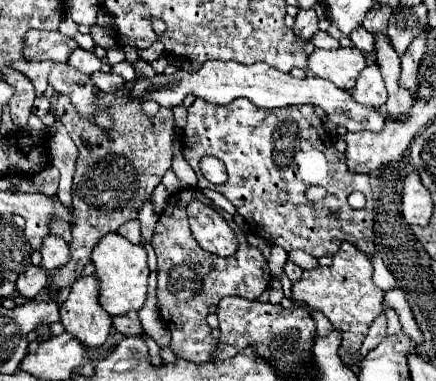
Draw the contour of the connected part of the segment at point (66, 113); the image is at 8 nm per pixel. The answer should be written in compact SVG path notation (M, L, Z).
M123 85L117 95L101 93L101 105L115 113L115 129L111 129L111 133L89 125L89 121L81 121L65 95L59 95L55 101L55 113L79 149L73 177L73 209L77 223L73 225L71 261L51 275L51 285L58 291L71 287L83 273L83 267L91 261L93 247L103 235L117 231L129 219L137 219L137 211L161 183L163 173L171 167L173 159L175 117L171 109L161 107L155 117L145 117L141 105L129 101L129 85Z

